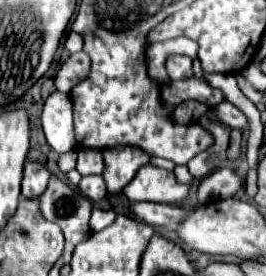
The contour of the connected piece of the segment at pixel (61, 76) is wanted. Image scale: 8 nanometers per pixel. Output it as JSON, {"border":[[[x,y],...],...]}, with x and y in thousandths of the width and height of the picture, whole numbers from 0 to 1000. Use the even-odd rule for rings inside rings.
{"border":[[[323,188],[271,196],[211,268],[211,326],[233,341],[263,341],[263,326],[338,268],[338,210]]]}

